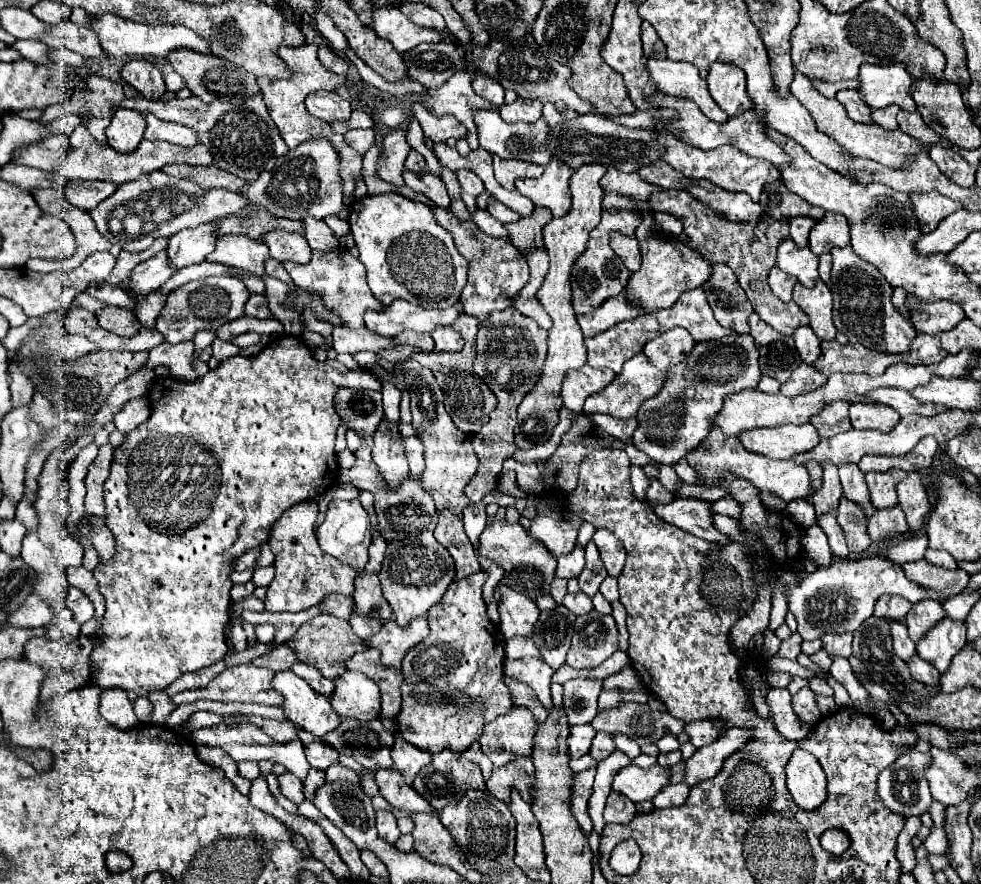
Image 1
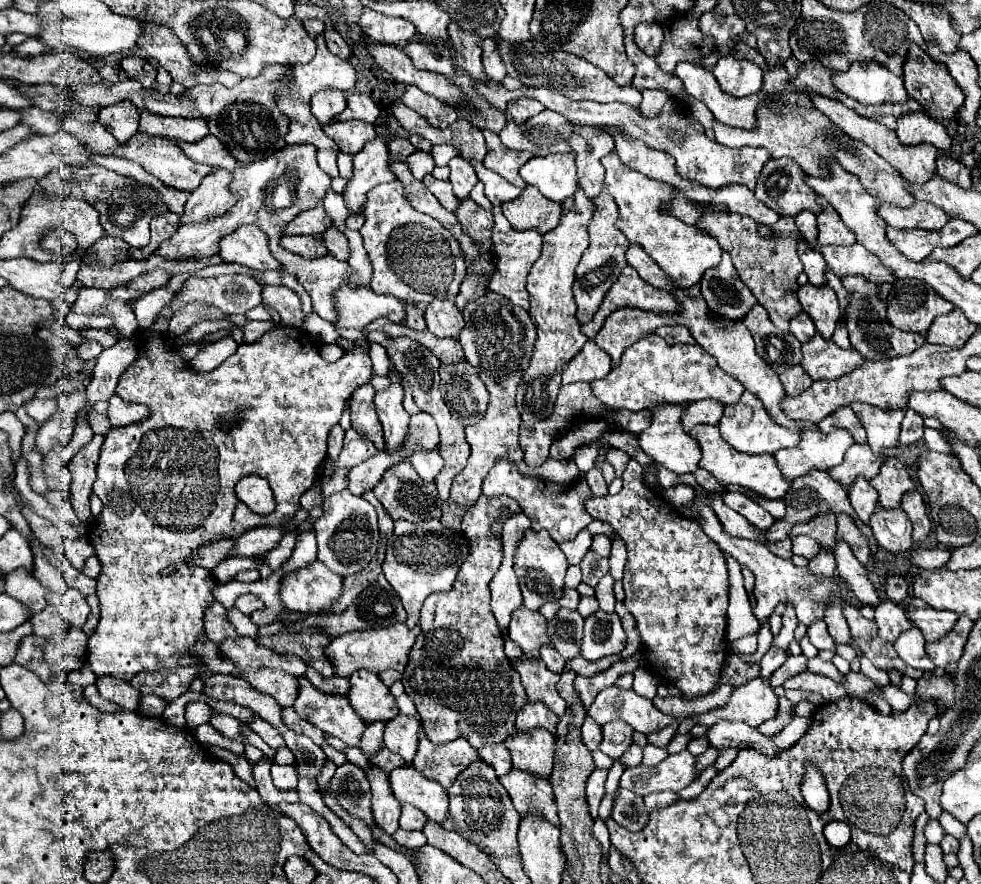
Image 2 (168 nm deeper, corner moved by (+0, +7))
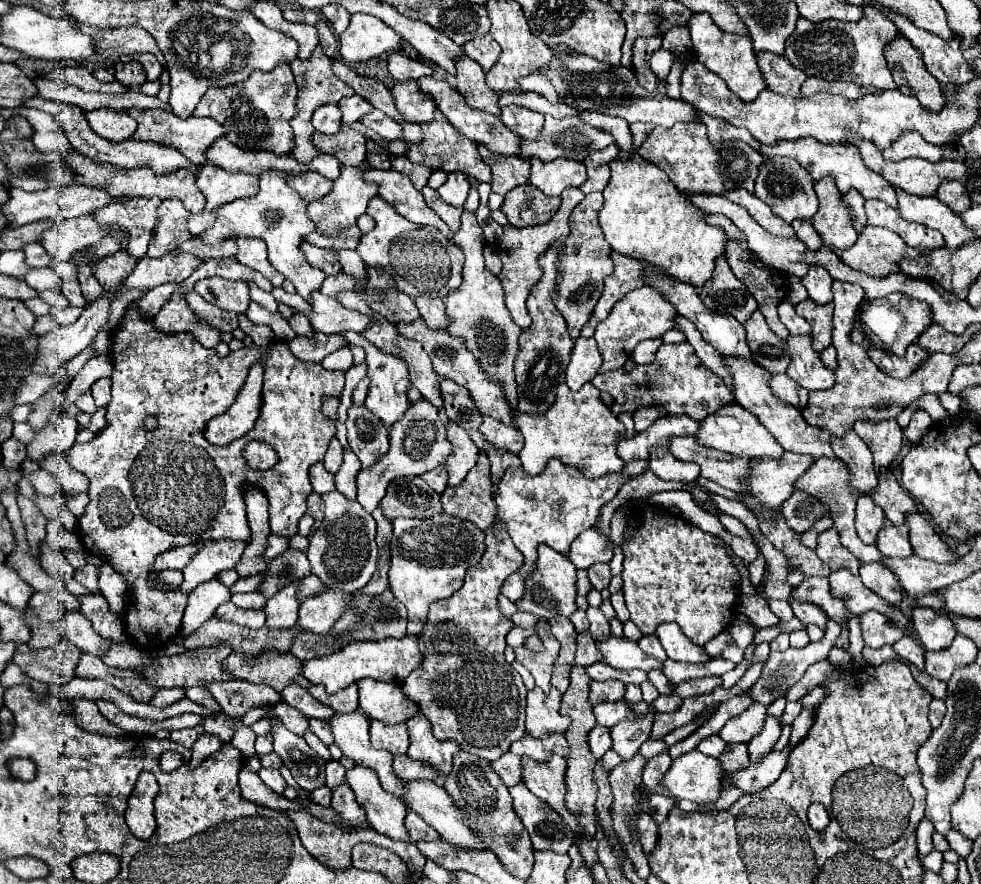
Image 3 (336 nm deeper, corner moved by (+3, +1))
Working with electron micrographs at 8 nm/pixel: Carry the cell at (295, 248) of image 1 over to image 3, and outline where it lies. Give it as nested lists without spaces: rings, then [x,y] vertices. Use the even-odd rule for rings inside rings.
[[[303,242],[301,244],[301,250],[305,252],[309,264],[313,264],[315,268],[323,270],[327,276],[331,274],[339,274],[343,268],[339,264],[339,258],[337,258],[337,252],[335,250],[327,250],[327,248],[317,248],[309,242]]]

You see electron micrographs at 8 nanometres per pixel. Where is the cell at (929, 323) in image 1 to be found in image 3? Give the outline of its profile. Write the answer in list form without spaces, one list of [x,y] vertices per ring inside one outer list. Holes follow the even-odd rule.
[[[893,292],[879,300],[869,300],[867,306],[863,306],[863,310],[859,304],[859,322],[871,346],[887,350],[895,356],[903,356],[907,346],[913,344],[927,326],[931,326],[931,308],[925,302],[909,298],[901,292]]]

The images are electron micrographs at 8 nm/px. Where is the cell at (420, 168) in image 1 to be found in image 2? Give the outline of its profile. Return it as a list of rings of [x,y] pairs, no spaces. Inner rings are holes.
[[[400,136],[390,138],[388,146],[390,146],[390,158],[392,158],[392,160],[402,160],[402,162],[416,150],[416,148],[410,144],[408,138],[400,138]]]

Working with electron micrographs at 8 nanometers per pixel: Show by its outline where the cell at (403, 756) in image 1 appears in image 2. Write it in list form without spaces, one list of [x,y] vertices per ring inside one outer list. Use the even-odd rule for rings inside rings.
[[[396,716],[386,724],[384,730],[384,744],[390,752],[400,754],[406,764],[412,762],[420,740],[420,722],[418,718]]]

